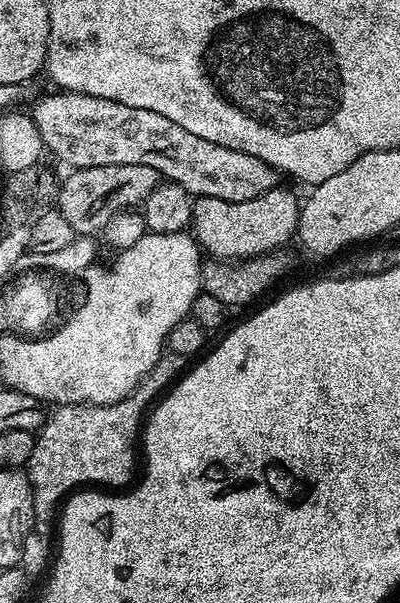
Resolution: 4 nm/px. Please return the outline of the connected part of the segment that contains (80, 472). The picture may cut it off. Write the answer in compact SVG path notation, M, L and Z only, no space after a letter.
M165 352L129 397L109 405L61 405L51 410L53 413L36 433L34 451L26 466L26 476L32 485L34 531L26 535L20 565L29 578L49 568L54 553L54 518L58 506L73 490L77 487L124 487L132 476L137 476L136 441L138 445L146 414L185 369L186 359L182 355Z

